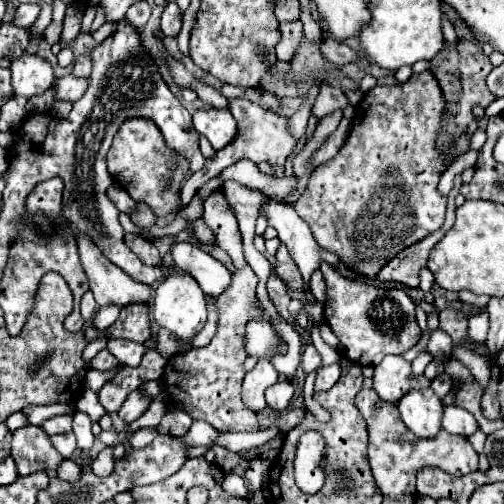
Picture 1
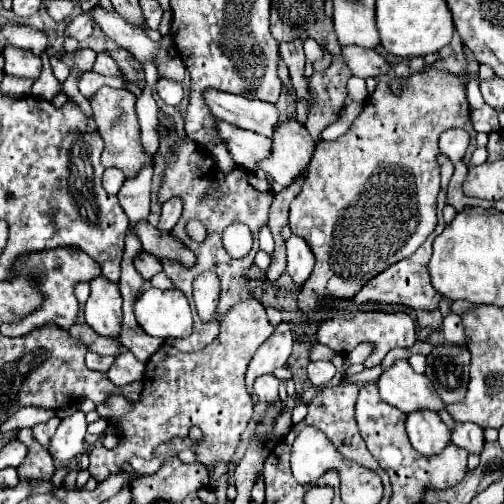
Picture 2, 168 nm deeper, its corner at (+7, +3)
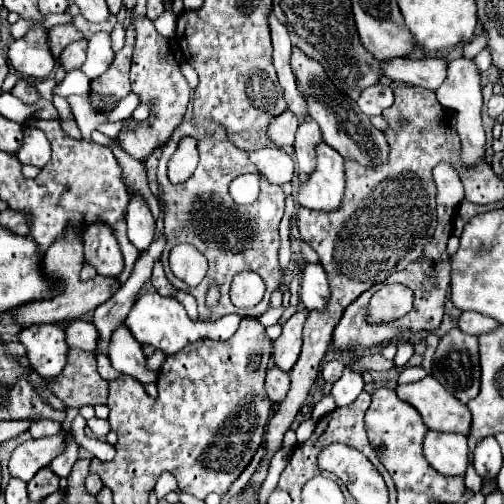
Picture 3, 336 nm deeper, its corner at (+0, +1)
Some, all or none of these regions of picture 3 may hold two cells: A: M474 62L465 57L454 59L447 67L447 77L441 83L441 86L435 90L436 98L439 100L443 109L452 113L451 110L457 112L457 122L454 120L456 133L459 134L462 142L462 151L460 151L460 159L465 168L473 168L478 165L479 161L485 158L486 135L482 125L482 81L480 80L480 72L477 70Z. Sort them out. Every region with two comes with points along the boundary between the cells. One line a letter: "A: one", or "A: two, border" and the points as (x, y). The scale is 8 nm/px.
A: one

